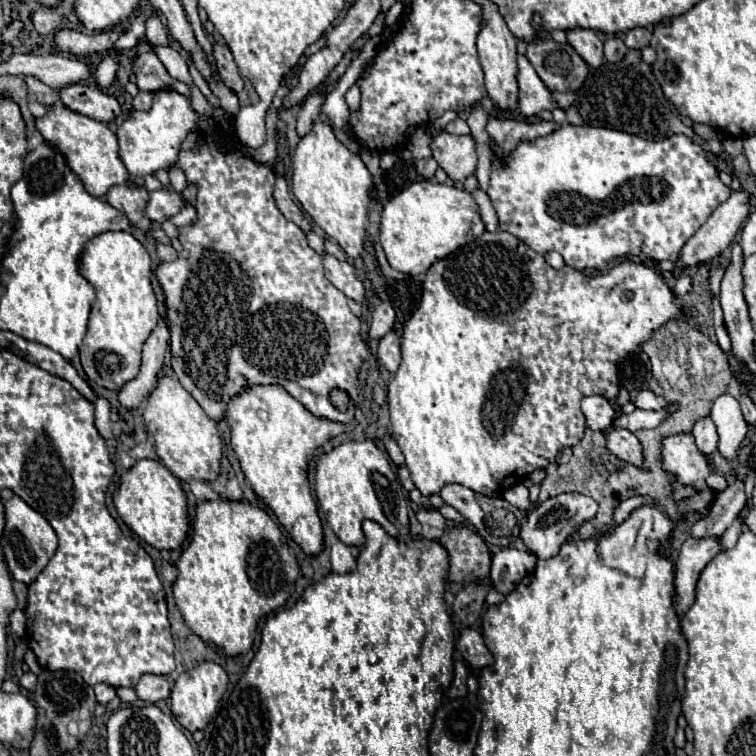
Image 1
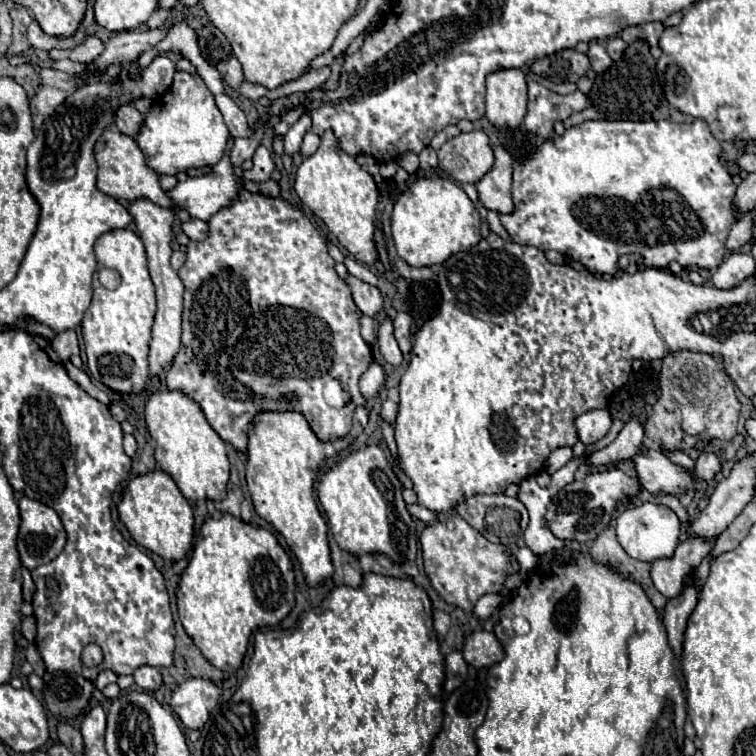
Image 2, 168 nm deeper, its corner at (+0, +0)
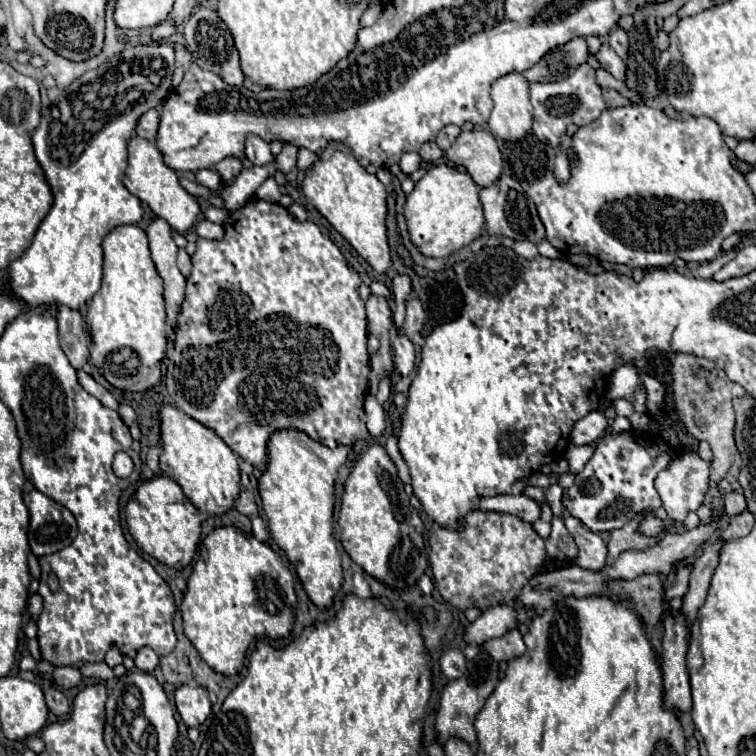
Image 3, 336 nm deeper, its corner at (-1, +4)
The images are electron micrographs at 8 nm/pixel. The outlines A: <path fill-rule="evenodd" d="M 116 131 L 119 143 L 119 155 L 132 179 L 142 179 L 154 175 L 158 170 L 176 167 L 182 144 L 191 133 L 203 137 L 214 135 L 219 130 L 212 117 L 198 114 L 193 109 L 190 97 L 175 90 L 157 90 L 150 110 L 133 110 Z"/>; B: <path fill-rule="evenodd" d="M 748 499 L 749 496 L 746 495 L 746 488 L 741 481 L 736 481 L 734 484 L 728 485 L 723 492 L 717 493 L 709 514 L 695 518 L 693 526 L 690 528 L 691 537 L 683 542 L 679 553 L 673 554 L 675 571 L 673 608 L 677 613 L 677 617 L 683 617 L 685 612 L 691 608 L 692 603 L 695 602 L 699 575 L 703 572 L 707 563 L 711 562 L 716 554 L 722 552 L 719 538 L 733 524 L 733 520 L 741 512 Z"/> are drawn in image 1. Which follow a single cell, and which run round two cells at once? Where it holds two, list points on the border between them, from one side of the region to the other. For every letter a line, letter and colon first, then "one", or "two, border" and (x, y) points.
A: one
B: two, border (691, 537), (713, 537), (718, 539)

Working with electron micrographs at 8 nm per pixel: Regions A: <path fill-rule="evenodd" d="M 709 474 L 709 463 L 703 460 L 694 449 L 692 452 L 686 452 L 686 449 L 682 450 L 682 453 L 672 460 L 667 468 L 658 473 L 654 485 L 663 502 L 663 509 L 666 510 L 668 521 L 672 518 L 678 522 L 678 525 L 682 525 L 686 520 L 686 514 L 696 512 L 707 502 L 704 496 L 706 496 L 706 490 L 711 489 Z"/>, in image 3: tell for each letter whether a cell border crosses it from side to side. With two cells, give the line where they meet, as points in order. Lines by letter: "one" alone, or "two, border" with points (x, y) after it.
A: one

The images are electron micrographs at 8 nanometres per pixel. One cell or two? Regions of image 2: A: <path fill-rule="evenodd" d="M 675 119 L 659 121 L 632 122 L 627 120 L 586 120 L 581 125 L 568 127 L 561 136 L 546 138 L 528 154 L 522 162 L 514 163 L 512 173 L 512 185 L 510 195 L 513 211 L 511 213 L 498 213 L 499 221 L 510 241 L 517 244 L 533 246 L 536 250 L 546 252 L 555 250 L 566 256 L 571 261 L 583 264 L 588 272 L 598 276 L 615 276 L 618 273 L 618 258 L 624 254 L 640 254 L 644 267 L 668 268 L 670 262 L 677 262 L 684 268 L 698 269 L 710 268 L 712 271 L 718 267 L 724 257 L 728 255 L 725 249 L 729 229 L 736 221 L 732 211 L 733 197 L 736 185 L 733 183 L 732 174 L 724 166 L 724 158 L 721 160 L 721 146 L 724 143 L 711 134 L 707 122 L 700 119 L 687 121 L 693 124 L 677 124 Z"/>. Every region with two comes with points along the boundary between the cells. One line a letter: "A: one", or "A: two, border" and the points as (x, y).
A: one

